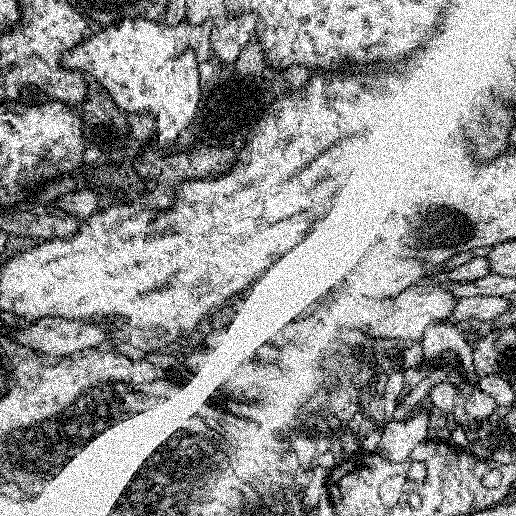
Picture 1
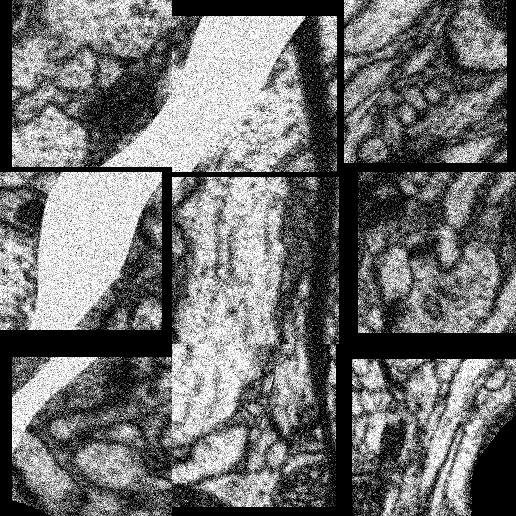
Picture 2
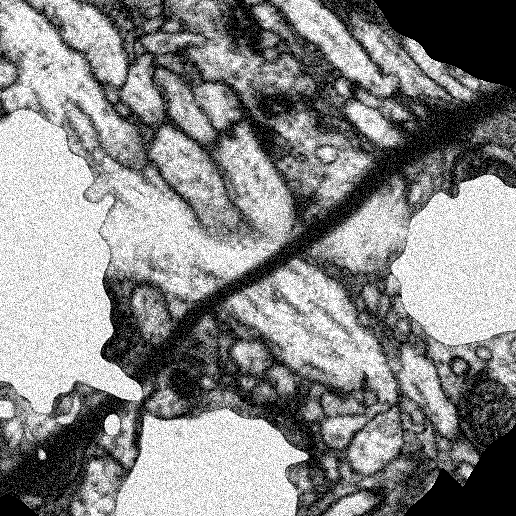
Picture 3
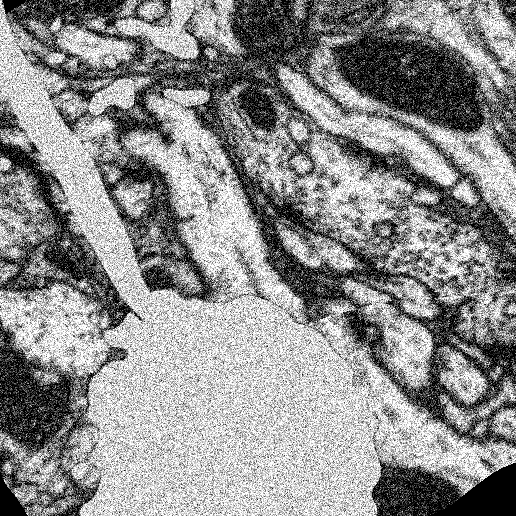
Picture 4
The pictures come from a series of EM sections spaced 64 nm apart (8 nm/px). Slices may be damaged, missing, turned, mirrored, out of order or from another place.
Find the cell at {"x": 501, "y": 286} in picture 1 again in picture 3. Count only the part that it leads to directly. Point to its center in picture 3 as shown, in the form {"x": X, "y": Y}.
{"x": 185, "y": 114}

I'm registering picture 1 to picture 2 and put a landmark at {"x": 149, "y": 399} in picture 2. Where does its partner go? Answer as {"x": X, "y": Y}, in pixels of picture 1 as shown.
{"x": 34, "y": 223}

